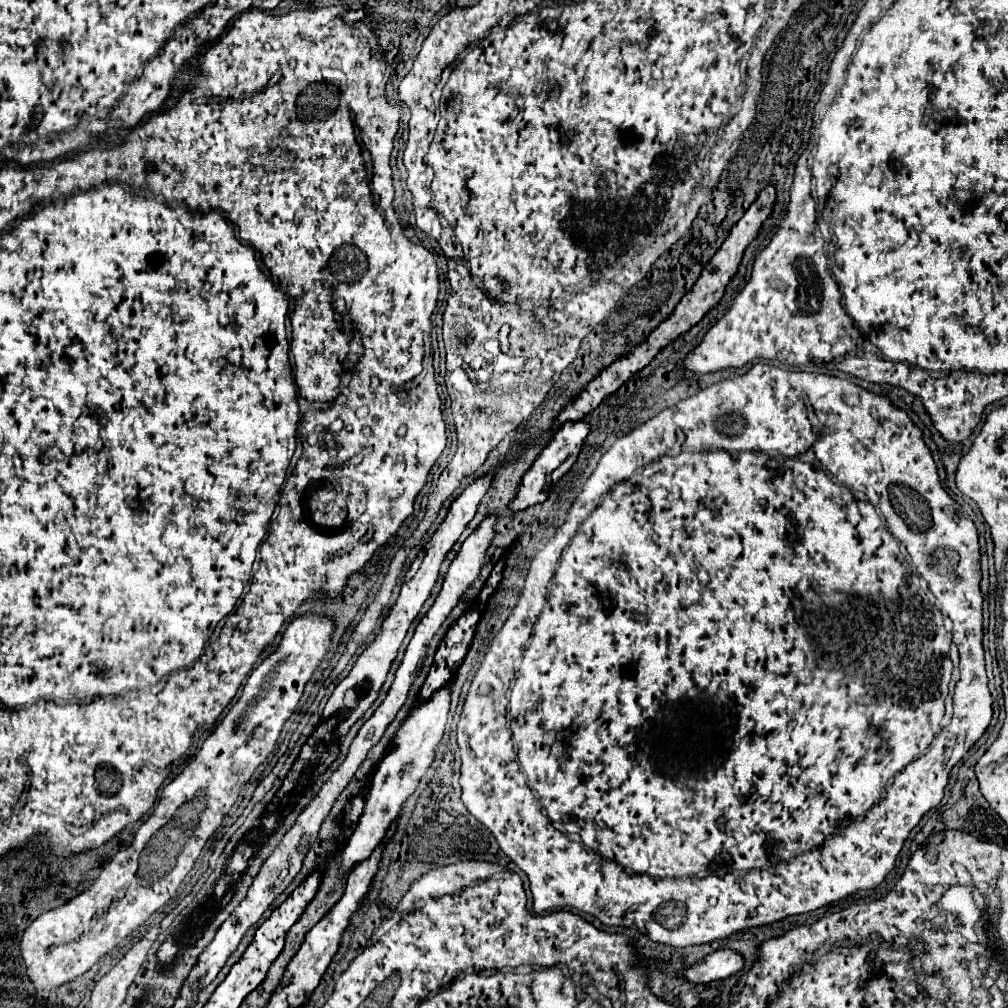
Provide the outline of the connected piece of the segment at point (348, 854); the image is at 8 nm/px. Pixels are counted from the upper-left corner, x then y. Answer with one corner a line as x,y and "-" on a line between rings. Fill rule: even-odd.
446,685
444,689
440,689
440,693
436,693
436,697
432,697
432,701
420,703
398,729
398,733
394,737
394,749
380,761
376,775
372,779
372,789
368,791
370,799
366,799
364,813
342,851
340,873
348,875
356,863
362,863
364,859
368,859
370,853
382,843
382,839
386,837
386,831
388,831
390,823
396,819
402,803
410,797
410,793
414,793
418,781
432,765
434,749
442,741
442,733
446,727
446,715
450,709
450,689
452,689
452,685

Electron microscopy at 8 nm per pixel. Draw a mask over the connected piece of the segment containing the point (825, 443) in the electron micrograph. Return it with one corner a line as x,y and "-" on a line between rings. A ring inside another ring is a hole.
754,363
744,375
718,381
616,439
616,443
598,461
590,479
584,483
578,499
566,515
566,521
556,529
556,535
548,541
548,545
532,557
522,595
500,633
492,639
482,667
472,680
464,711
460,715
456,737
462,759
462,801
466,809
492,831
500,849
528,875
536,913
570,907
594,915
604,925
636,925
638,933
646,935
654,943
680,949
724,939
740,929
768,925
788,915
814,911
854,891
872,889
890,873
910,831
918,825
924,813
942,801
950,769
990,725
993,708
986,681
983,630
980,545
976,525
966,513
962,515
962,507
942,489
930,449
922,441
922,431
910,421
910,417
902,409
894,407
886,397
864,391
852,381
820,373
784,371
770,363
-
678,429
684,433
688,447
706,447
710,451
680,451
676,455
666,455
678,439
-
808,451
812,451
822,469
816,463
796,459
-
850,489
864,493
878,509
874,509
866,499
858,499
-
882,595
890,595
890,609
888,605
882,605
-
945,618
952,619
952,625
954,623
952,634
946,631
-
953,641
960,651
960,683
956,683
954,689
954,715
950,727
934,739
944,717
944,699
948,695
952,675
952,659
948,655
-
510,679
511,685
514,684
510,697
512,733
506,727
509,703
509,700
506,701
506,689
-
950,743
950,757
928,757
944,755
-
548,819
552,823
560,823
568,835
578,835
588,849
572,839
566,839
566,835
556,831

